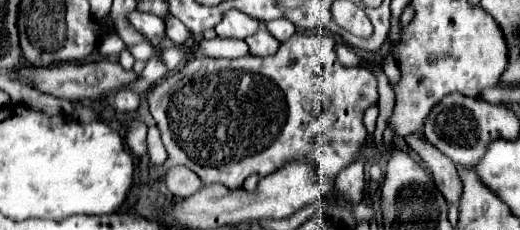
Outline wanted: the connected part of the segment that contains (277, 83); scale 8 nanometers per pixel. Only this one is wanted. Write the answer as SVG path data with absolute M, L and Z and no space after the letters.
M295 32L287 42L283 42L279 46L279 50L273 56L265 56L265 58L257 58L257 56L251 56L251 54L235 58L235 60L225 60L225 58L191 58L179 72L175 72L173 76L165 78L157 88L153 88L147 94L151 116L157 122L157 128L161 132L161 140L163 140L165 150L167 150L167 160L161 166L151 164L149 170L147 170L147 174L149 174L149 178L153 182L157 182L157 180L165 180L167 170L171 170L175 166L185 166L185 168L193 170L203 180L203 184L223 184L223 186L227 186L227 188L233 190L241 188L243 178L247 178L251 174L267 176L271 172L275 172L283 162L287 162L291 158L301 158L301 156L309 154L319 164L319 170L317 170L319 178L323 178L323 180L335 178L367 146L367 130L363 126L363 112L371 104L377 104L377 98L379 98L379 94L377 94L377 78L375 78L375 74L369 72L369 70L365 70L365 68L359 68L359 66L351 66L351 68L343 66L337 60L337 54L335 54L335 40L331 36L327 36L327 34L303 34L303 32Z

